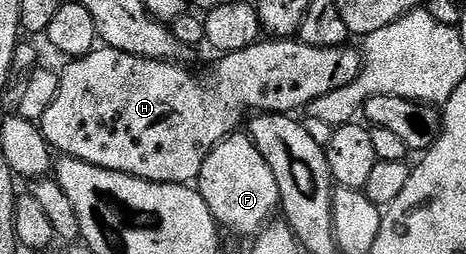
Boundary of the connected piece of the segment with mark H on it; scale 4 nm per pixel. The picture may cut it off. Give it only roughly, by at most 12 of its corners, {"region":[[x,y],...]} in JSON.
{"region":[[270,37],[218,79],[99,46],[40,120],[59,156],[193,184],[251,113],[349,86],[353,46]]}

